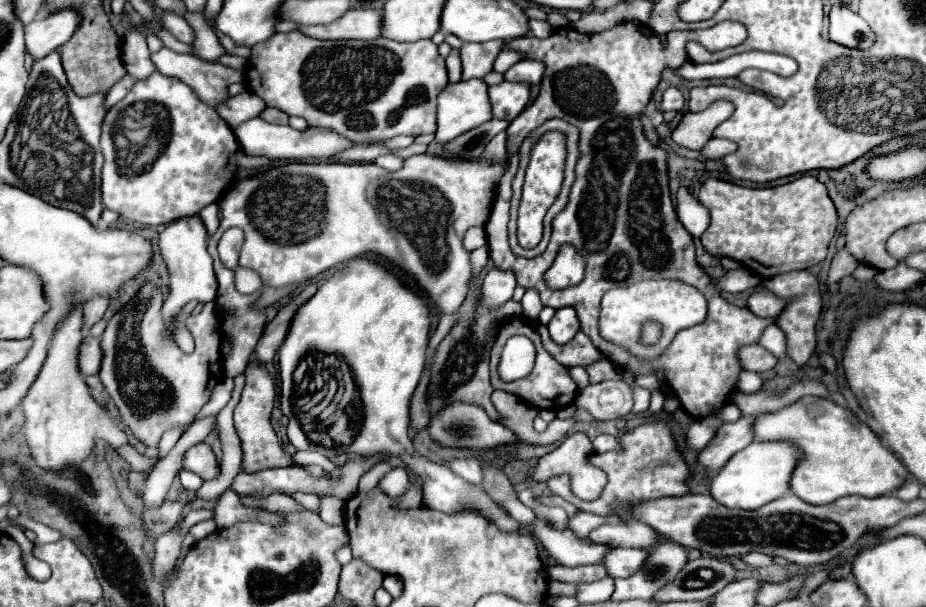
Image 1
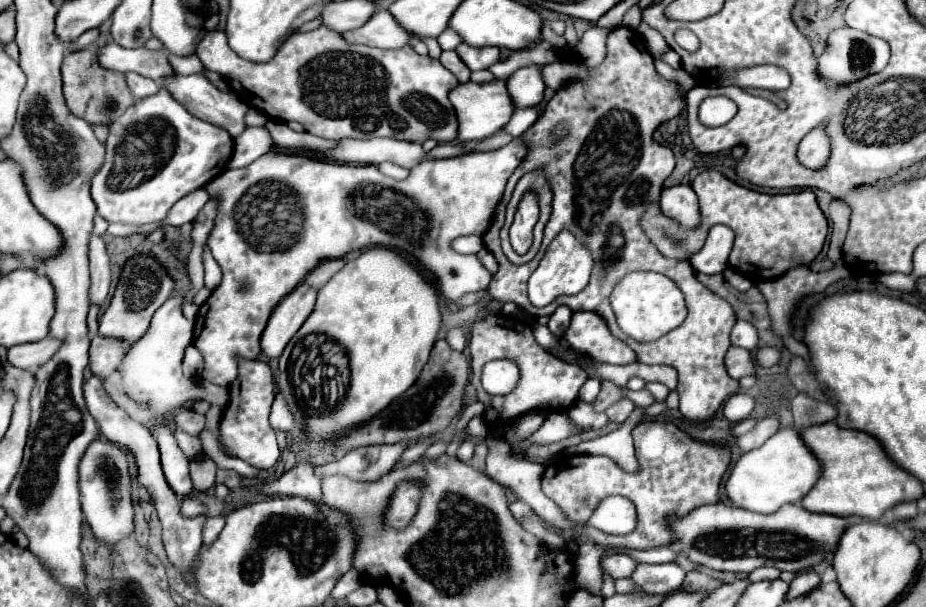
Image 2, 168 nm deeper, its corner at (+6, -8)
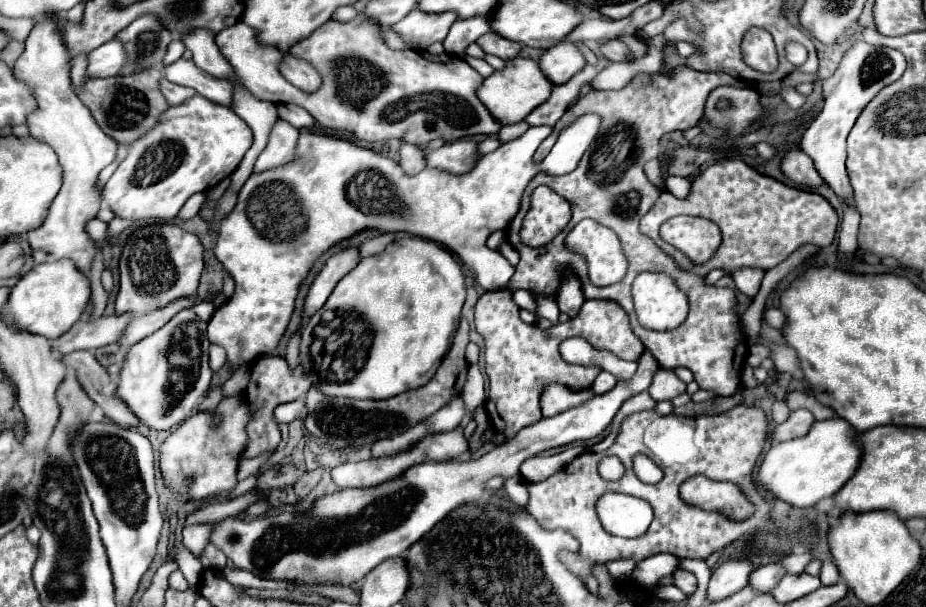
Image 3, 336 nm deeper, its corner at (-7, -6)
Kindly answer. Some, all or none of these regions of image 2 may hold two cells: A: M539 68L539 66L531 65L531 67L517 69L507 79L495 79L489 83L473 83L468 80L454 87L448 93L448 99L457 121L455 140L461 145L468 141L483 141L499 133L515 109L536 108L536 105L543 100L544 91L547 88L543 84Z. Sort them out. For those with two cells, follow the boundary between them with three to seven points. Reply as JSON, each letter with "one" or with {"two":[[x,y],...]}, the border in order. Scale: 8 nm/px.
{"A":{"two":[[506,79],[505,89],[509,96],[510,106],[514,110]]}}

